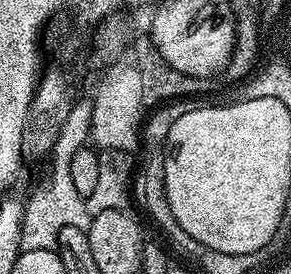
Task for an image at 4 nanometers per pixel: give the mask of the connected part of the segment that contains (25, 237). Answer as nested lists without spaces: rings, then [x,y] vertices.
[[[91,96],[78,98],[71,104],[68,118],[65,119],[55,134],[52,147],[52,169],[46,185],[26,199],[22,215],[20,251],[55,250],[59,233],[64,227],[79,227],[87,230],[91,225],[92,215],[87,209],[86,198],[80,195],[72,180],[72,160],[78,150],[89,142],[94,101]]]

